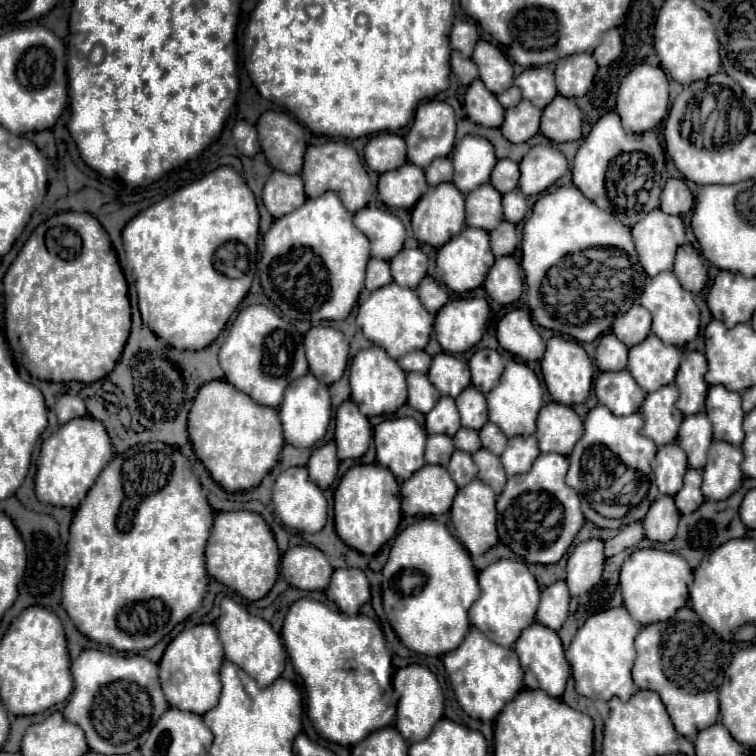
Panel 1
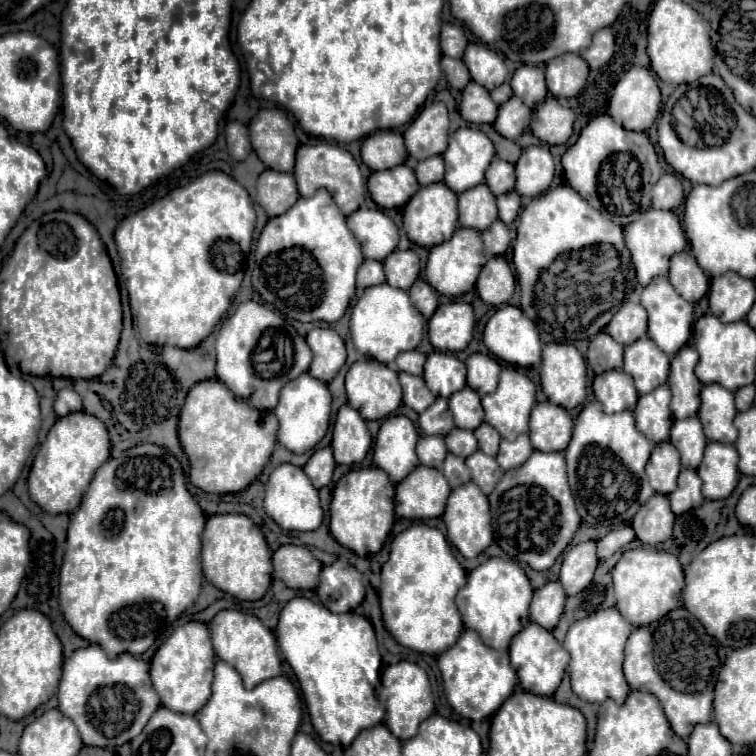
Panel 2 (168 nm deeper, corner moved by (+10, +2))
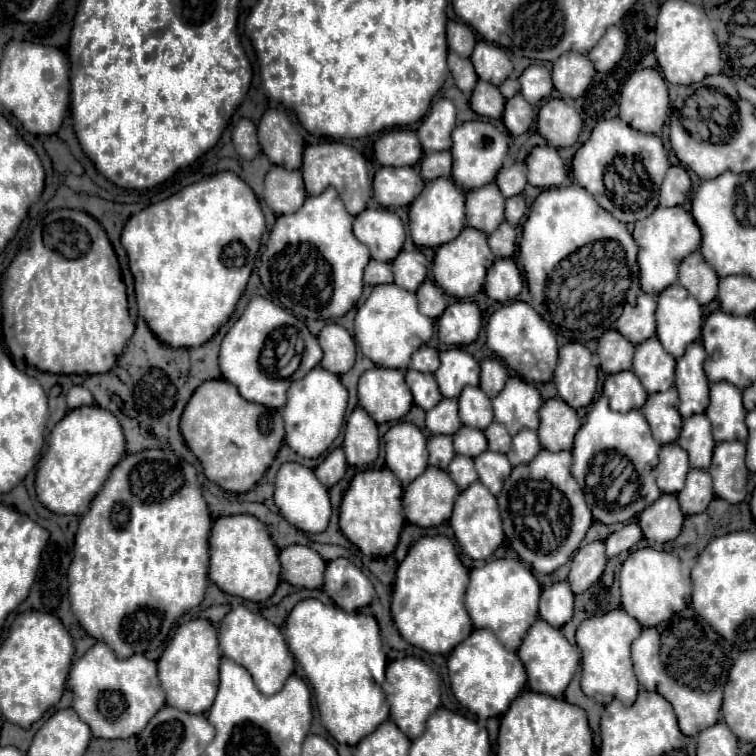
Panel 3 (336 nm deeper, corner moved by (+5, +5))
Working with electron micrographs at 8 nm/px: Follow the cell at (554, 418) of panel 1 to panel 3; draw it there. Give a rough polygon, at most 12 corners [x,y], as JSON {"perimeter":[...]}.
{"perimeter":[[555,397],[543,403],[539,441],[547,451],[573,447],[581,421]]}

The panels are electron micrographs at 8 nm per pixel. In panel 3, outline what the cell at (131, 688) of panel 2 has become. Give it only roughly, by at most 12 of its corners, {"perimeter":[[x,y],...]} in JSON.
{"perimeter":[[97,641],[71,665],[93,737],[139,735],[165,705],[157,663]]}

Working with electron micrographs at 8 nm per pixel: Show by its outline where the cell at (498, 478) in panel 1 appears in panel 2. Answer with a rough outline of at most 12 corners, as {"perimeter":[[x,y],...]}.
{"perimeter":[[476,450],[466,458],[472,482],[486,496],[504,470],[492,456]]}

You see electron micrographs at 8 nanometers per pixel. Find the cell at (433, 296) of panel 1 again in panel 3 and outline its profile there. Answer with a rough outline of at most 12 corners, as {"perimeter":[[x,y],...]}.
{"perimeter":[[433,281],[417,289],[419,311],[437,319],[447,307],[445,293]]}

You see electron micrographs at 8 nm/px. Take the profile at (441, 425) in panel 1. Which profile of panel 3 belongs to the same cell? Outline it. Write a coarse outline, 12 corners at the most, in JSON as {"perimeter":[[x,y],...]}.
{"perimeter":[[443,399],[427,413],[433,435],[453,435],[461,427],[457,399]]}

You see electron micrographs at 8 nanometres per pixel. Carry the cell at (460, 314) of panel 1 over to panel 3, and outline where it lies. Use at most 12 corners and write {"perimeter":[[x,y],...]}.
{"perimeter":[[475,301],[449,305],[439,323],[445,345],[469,345],[481,329]]}

